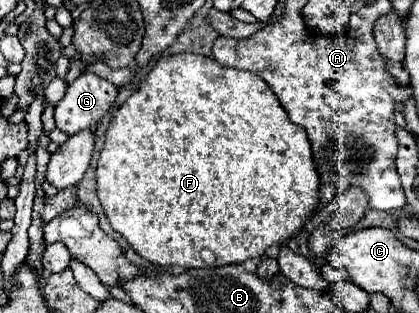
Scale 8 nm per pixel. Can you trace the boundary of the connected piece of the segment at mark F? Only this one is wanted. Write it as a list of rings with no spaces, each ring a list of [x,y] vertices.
[[[179,53],[171,57],[161,57],[141,87],[113,113],[111,125],[105,135],[105,145],[99,155],[97,165],[97,195],[109,217],[111,227],[121,233],[127,243],[141,255],[145,261],[161,267],[183,267],[183,269],[197,269],[205,267],[221,267],[243,263],[247,259],[263,257],[271,245],[279,245],[285,239],[291,239],[299,233],[305,223],[319,211],[319,173],[313,163],[311,143],[307,133],[301,127],[295,127],[281,103],[275,99],[275,93],[263,83],[257,75],[251,75],[241,69],[221,67],[215,59],[193,55],[193,53]]]

